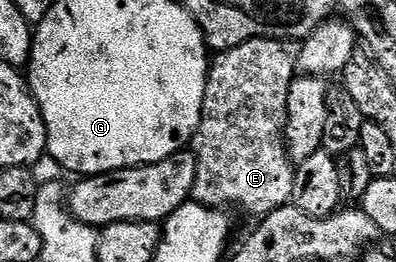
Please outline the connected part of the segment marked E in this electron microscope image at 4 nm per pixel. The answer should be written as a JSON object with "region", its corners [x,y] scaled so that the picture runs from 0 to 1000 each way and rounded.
{"region":[[[750,149],[629,153],[538,218],[520,279],[520,340],[510,393],[510,462],[490,500],[485,576],[495,603],[495,695],[487,760],[528,794],[568,798],[568,779],[614,794],[644,832],[674,824],[699,794],[720,794],[742,744],[742,649],[722,569],[727,450],[727,328],[753,275],[753,210],[763,187]]]}

